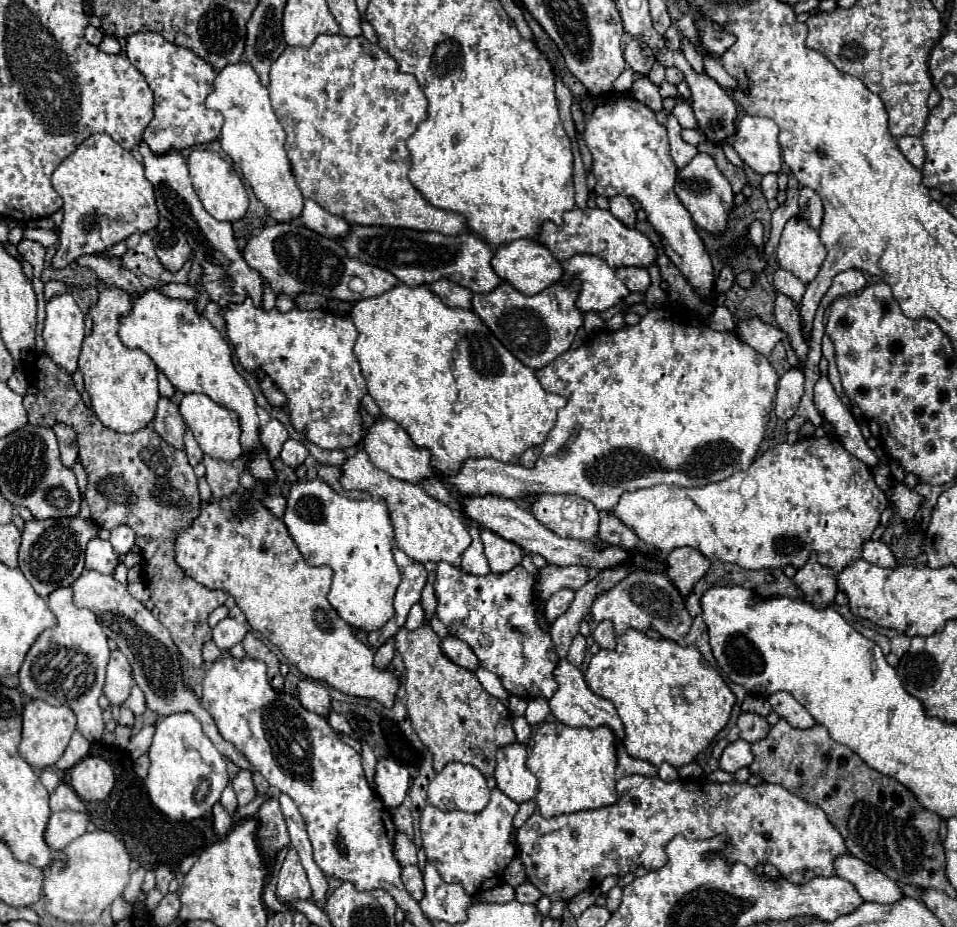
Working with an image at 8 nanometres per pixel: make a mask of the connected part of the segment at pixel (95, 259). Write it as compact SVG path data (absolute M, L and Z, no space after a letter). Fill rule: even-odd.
M81 255L77 259L79 265L85 265L85 267L91 267L97 277L107 285L115 285L115 287L121 287L123 291L131 293L131 295L139 295L145 291L145 287L139 283L137 275L127 271L121 263L119 257L99 257L99 255Z

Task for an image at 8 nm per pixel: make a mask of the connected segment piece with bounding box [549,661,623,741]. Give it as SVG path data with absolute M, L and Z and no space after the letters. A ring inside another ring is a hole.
M559 661L557 669L555 669L555 679L557 679L557 685L559 685L559 687L557 687L555 695L551 697L549 705L551 705L551 713L553 713L561 723L565 723L565 725L569 725L569 727L575 727L575 725L585 725L585 727L607 725L607 727L611 727L611 729L615 731L617 741L623 739L623 723L621 723L621 719L619 719L619 715L617 715L613 703L607 701L607 699L603 699L603 697L599 697L599 695L595 695L595 693L587 687L587 683L585 683L585 679L583 679L583 673L581 673L575 665L571 665L571 663L567 663L567 661Z

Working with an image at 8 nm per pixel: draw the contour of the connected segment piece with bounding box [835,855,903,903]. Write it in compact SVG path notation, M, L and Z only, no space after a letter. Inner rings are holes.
M853 855L837 857L835 873L851 881L865 901L897 903L899 899L903 899L903 891L893 879L889 879L887 875L883 875L883 871L871 867L869 863L863 863Z

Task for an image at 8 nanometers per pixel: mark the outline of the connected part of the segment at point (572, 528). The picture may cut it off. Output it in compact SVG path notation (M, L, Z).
M541 495L531 513L559 537L595 541L599 533L599 511L577 495Z

